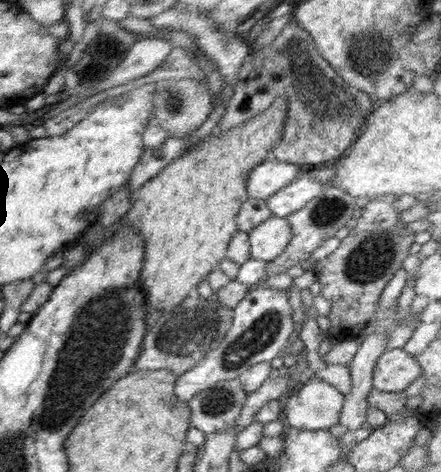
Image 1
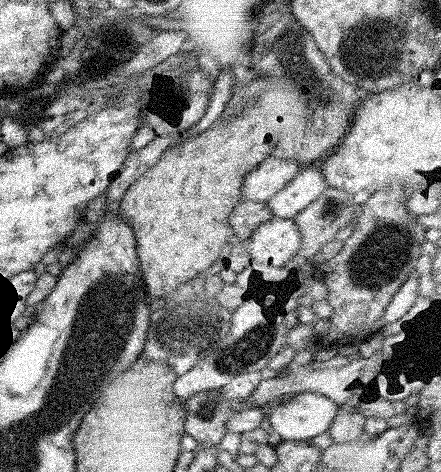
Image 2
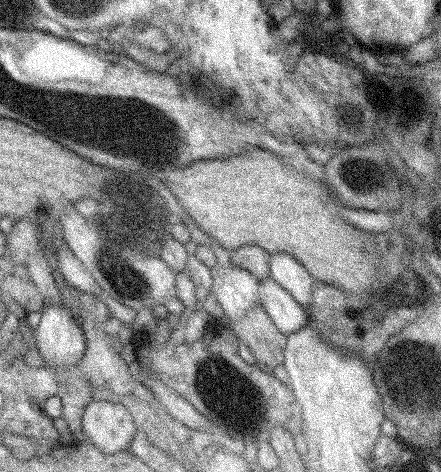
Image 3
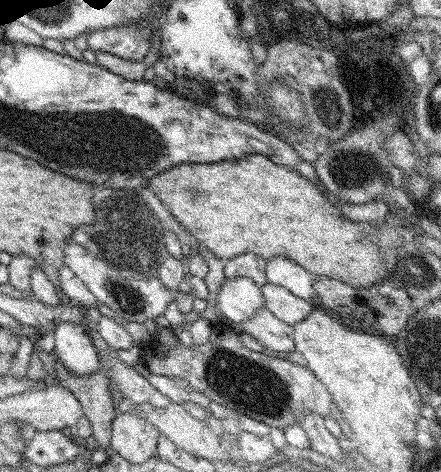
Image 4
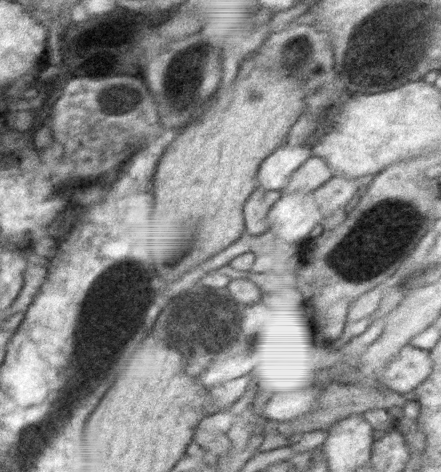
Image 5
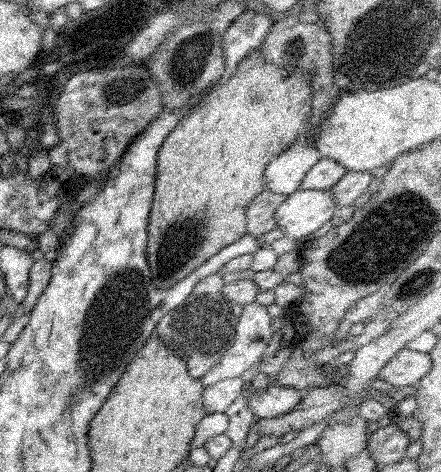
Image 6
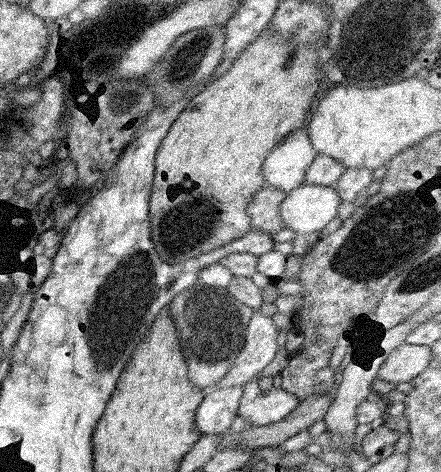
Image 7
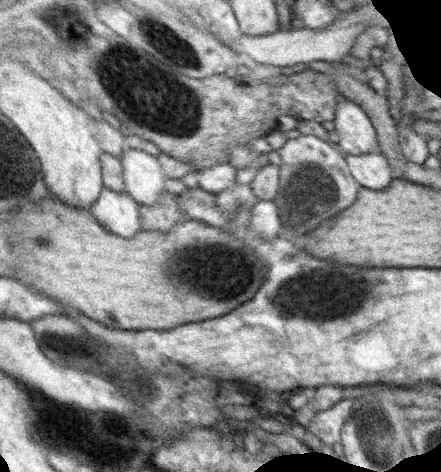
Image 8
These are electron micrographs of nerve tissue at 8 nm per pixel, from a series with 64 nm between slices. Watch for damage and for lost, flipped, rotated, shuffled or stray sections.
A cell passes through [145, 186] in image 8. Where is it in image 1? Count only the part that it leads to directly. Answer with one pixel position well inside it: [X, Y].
[270, 240]

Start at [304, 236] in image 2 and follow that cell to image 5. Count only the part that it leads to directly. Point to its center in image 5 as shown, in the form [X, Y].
[338, 193]

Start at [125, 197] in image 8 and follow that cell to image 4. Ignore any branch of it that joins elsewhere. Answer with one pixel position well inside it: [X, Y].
[279, 271]

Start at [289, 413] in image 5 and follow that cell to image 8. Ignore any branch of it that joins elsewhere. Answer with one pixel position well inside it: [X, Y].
[356, 133]

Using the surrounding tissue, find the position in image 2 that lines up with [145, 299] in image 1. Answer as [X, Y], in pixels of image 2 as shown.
[141, 293]

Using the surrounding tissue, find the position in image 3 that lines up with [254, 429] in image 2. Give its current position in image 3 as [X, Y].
[40, 297]

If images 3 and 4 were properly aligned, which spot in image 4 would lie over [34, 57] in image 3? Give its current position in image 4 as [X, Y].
[17, 72]

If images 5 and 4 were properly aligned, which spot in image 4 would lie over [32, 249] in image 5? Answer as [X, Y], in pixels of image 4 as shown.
[160, 59]

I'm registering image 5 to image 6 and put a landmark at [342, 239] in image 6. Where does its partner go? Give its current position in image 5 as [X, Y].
[338, 237]

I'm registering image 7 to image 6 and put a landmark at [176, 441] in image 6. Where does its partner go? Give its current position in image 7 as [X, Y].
[167, 464]

